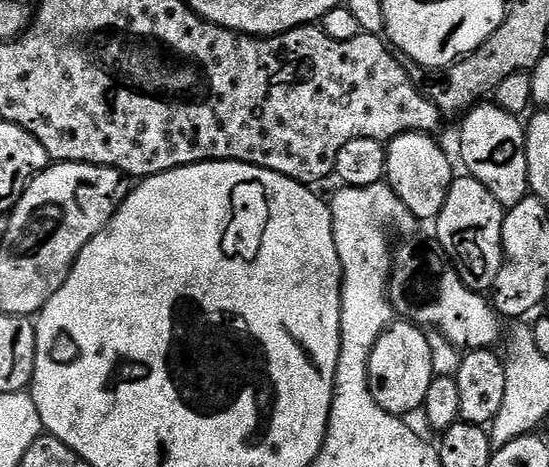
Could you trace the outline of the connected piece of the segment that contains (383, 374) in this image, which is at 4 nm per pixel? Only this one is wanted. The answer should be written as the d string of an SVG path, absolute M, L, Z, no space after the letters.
M406 320L392 321L391 325L383 331L377 340L373 352L367 361L367 375L369 376L369 392L373 392L373 400L385 408L387 414L398 414L408 416L420 409L425 400L425 392L429 392L429 384L437 377L435 370L435 358L431 355L431 342L426 338L424 327L416 326L413 322Z

